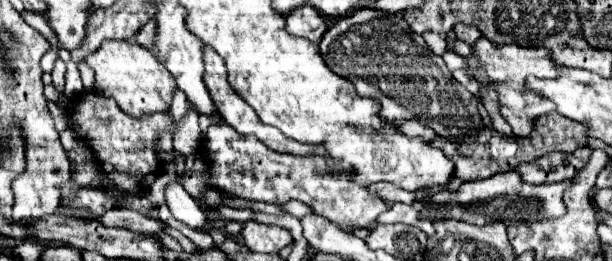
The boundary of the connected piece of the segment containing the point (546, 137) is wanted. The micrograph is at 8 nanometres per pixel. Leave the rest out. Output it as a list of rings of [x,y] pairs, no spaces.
[[[560,114],[540,116],[534,122],[530,136],[514,138],[516,142],[516,156],[518,162],[530,162],[550,152],[572,152],[576,148],[586,146],[584,128],[574,120],[568,120]]]

